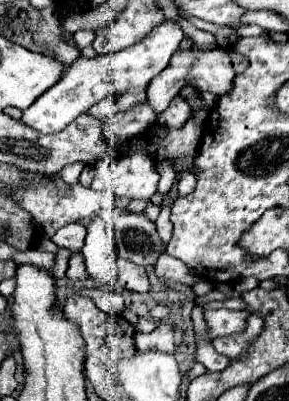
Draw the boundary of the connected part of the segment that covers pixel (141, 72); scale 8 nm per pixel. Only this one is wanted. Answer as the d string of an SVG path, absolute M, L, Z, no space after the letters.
M165 18L141 42L137 42L117 54L95 56L95 58L81 56L81 58L77 58L77 62L73 62L73 66L69 66L65 70L65 74L63 74L61 82L57 82L57 86L49 88L45 94L41 94L41 98L37 98L37 102L33 102L33 106L23 110L21 120L25 124L29 124L31 128L39 130L41 134L53 134L53 132L63 130L79 114L87 112L95 102L99 102L101 98L105 98L113 92L121 92L121 96L117 100L117 110L123 112L129 106L133 106L135 102L146 100L146 91L151 78L155 78L167 66L171 54L177 50L181 40L183 40L183 32L181 32L179 20Z

